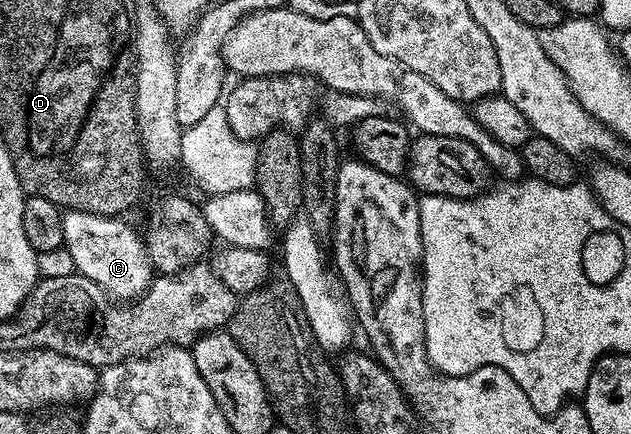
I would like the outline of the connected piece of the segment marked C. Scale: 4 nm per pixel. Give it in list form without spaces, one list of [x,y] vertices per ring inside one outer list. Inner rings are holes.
[[[64,210],[63,228],[65,237],[63,247],[67,255],[71,258],[72,268],[77,269],[78,274],[89,277],[101,288],[108,297],[115,301],[125,301],[121,299],[138,300],[140,295],[144,295],[150,287],[153,278],[153,268],[151,257],[147,252],[147,245],[142,234],[138,235],[127,223],[122,223],[122,218],[111,218],[109,216],[94,215],[91,212]]]

